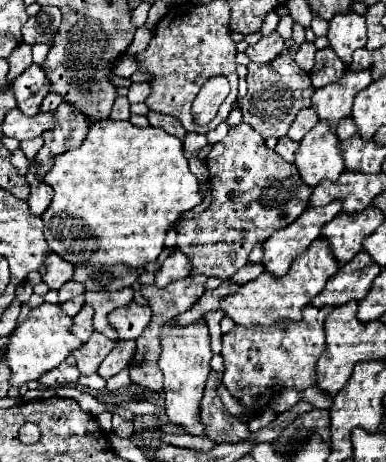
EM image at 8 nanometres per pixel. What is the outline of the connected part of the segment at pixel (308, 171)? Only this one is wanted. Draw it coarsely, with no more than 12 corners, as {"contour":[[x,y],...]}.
{"contour":[[319,121],[299,143],[295,165],[311,187],[345,169],[341,141]]}

